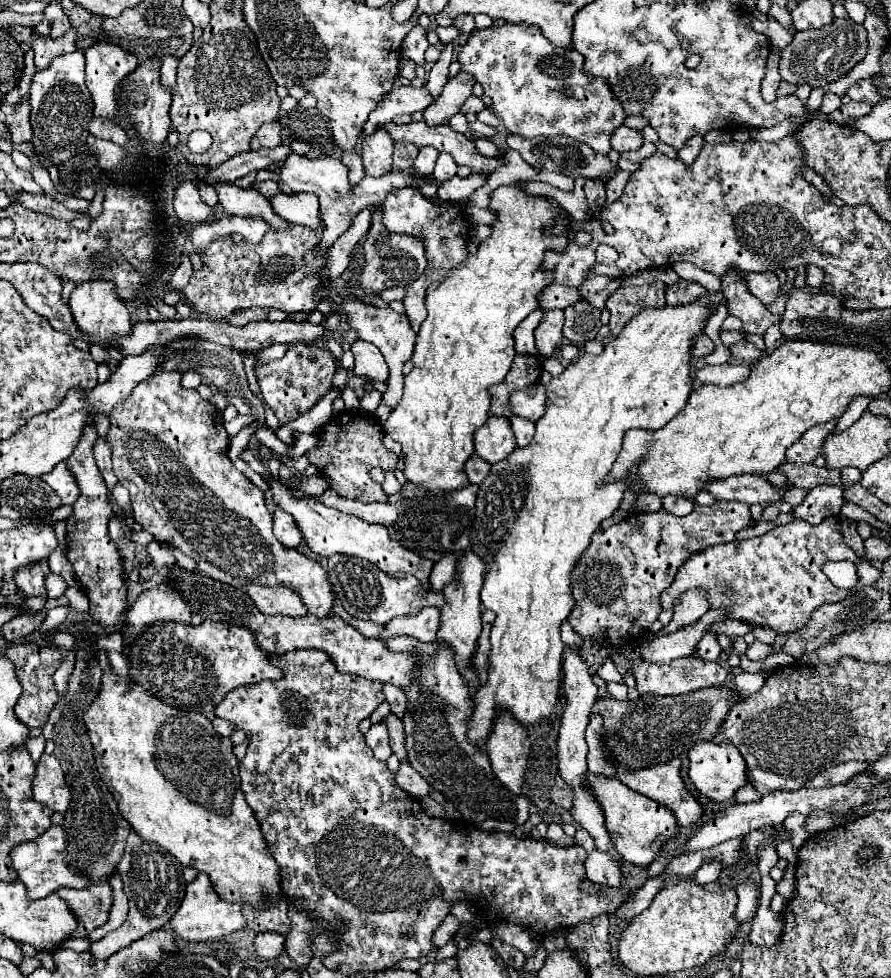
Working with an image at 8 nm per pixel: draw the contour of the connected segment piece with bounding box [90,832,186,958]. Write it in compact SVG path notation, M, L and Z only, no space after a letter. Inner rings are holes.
M130 832L126 838L126 848L122 854L122 860L118 862L118 872L124 882L124 894L130 904L128 920L114 932L106 934L102 940L92 942L92 956L106 958L118 952L120 948L132 944L140 936L162 928L170 922L170 918L180 908L180 900L184 898L184 876L182 876L182 864L164 848L152 842L144 842L136 832Z

